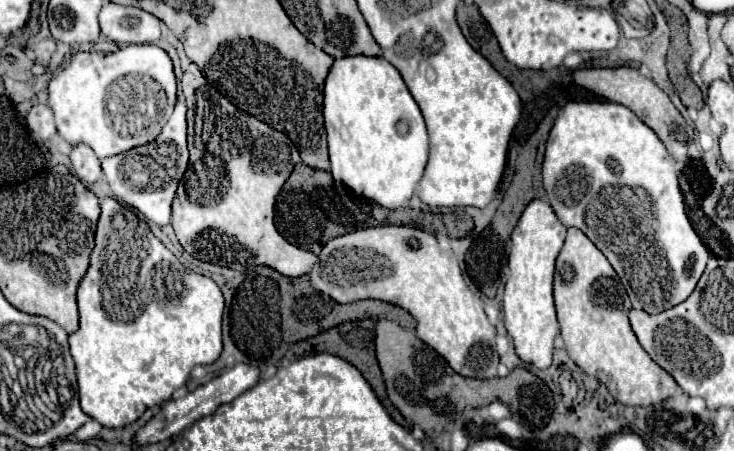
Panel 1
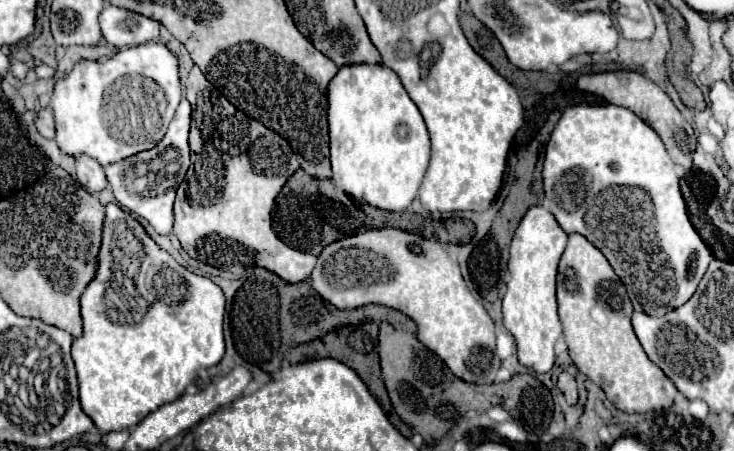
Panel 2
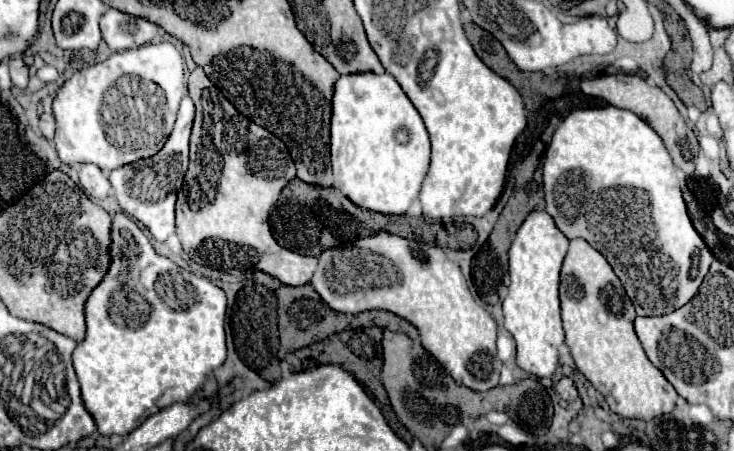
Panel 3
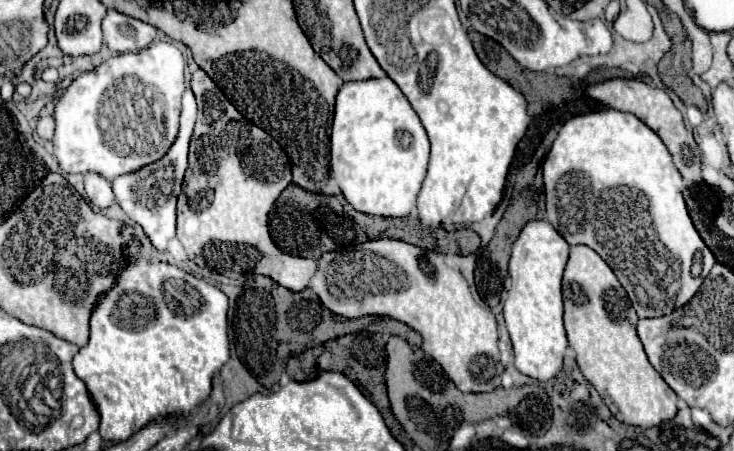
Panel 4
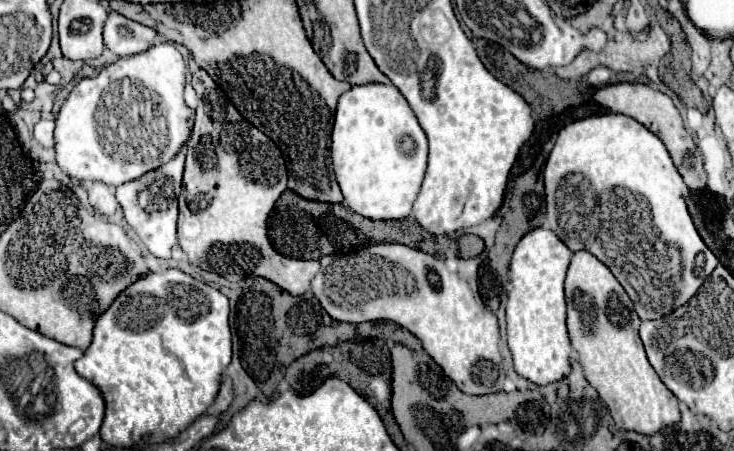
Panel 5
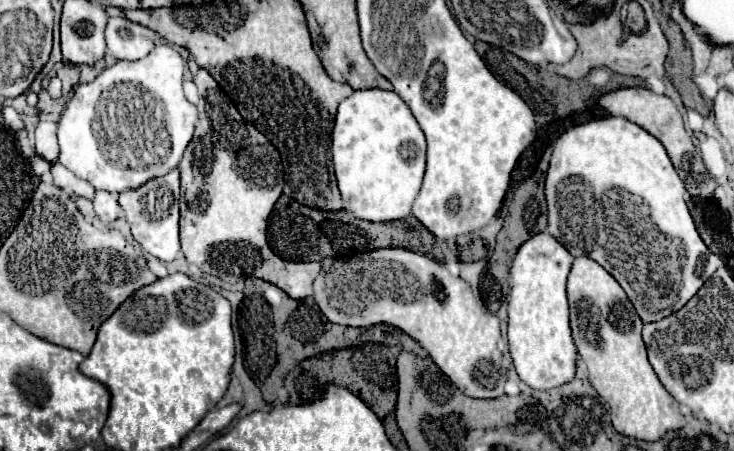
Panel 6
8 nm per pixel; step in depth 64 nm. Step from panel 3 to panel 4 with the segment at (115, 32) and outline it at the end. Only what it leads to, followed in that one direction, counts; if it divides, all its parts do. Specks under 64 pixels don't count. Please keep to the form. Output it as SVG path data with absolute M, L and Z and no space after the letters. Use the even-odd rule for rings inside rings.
M108 10L106 18L102 20L102 32L104 32L104 44L112 52L142 50L150 46L150 42L158 34L158 30L152 24L130 18L116 10Z

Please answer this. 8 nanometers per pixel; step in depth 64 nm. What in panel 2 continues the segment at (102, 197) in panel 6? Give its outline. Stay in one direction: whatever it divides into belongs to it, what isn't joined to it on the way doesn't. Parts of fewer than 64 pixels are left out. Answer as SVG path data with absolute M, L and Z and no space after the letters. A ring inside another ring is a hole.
M86 154L76 156L76 174L78 174L80 186L84 186L88 192L98 192L108 186L104 168Z

